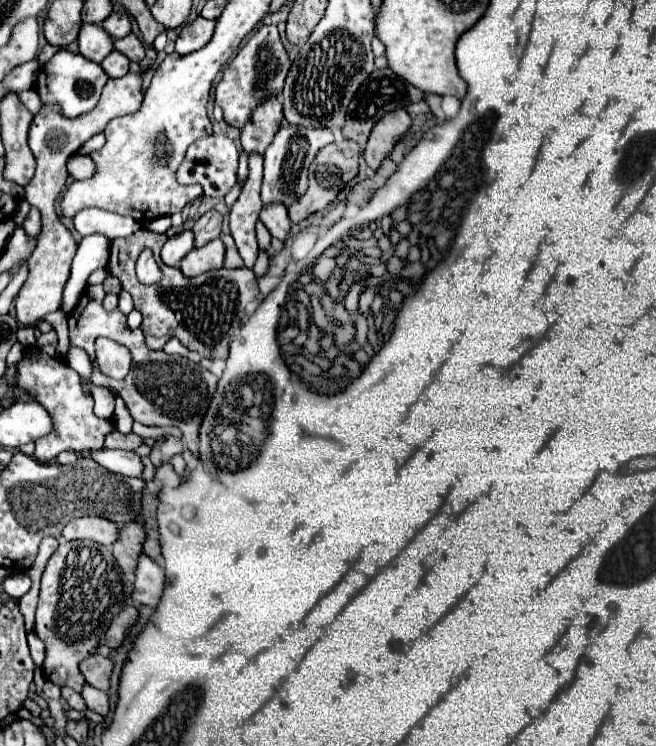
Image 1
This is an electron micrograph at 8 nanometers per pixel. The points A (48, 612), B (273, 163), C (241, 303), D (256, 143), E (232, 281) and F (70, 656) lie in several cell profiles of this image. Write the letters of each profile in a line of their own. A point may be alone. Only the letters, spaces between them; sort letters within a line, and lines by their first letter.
A F
B
C E
D

